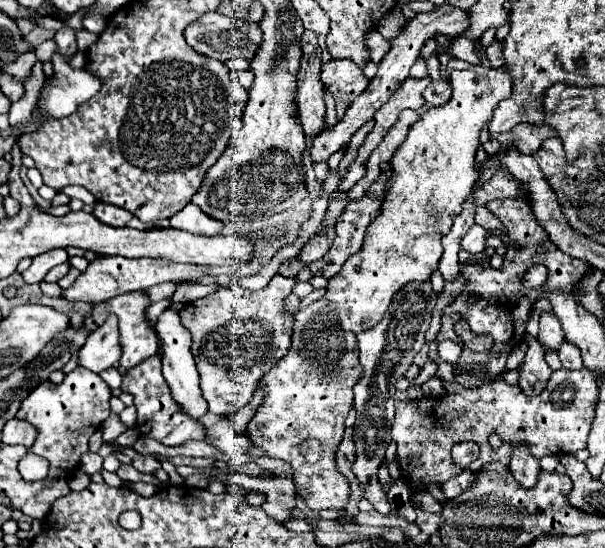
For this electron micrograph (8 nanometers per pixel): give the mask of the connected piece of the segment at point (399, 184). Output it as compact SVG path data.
M507 69L487 71L479 77L472 71L451 73L453 97L443 107L433 107L421 121L417 121L407 139L399 145L391 159L393 185L387 191L385 203L379 215L371 221L365 231L365 241L361 249L351 255L341 271L329 279L327 293L311 303L307 309L295 315L293 323L293 343L287 355L261 379L265 389L265 399L257 409L255 417L247 425L247 435L251 443L265 451L267 457L283 459L293 467L293 481L297 493L305 499L311 511L321 509L343 509L349 499L349 483L335 467L335 453L345 431L347 413L353 407L353 387L363 375L359 365L357 333L377 325L387 311L391 297L411 281L427 281L437 269L439 257L443 253L441 237L449 233L453 219L461 213L465 199L469 197L477 175L473 169L475 151L479 147L479 133L491 121L495 105L511 95L511 75Z

